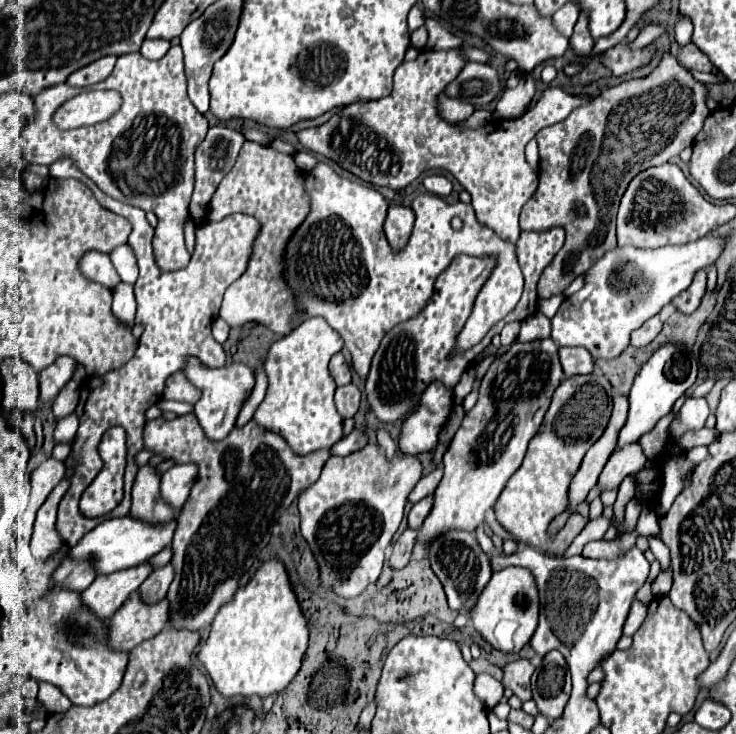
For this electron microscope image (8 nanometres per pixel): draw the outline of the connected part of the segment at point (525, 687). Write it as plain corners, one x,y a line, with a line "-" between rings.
518,659
510,665
506,665
502,683
504,683
504,687
512,689
520,701
528,701
528,699
532,699
532,691
530,691
532,673
534,673
532,663
528,659

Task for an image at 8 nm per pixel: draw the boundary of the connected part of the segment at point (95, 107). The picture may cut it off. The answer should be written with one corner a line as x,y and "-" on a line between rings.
86,91
69,99
56,111
56,125
60,129
74,129
94,125
112,117
120,107
120,95
112,91

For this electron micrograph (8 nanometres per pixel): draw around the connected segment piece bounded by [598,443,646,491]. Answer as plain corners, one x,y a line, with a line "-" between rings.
638,443
632,445
624,445
620,449
616,449
612,453
612,457
608,459
606,467
600,473
598,485
602,487
602,491
606,489
614,489
620,485
620,481
626,475
634,475
638,473
646,463
646,455
642,453
642,447

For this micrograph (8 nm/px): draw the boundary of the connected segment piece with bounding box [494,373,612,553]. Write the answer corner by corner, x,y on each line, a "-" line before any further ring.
590,373
582,377
570,377
560,383
552,397
552,405
544,417
544,423
536,437
530,441
524,465
516,471
516,477
508,481
500,493
494,511
500,525
514,537
516,543
536,547
538,551
564,553
580,531
586,527
589,518
571,513
564,527
550,537
548,525
558,513
568,509
568,487
578,471
586,451
604,433
612,411
612,385
606,377

